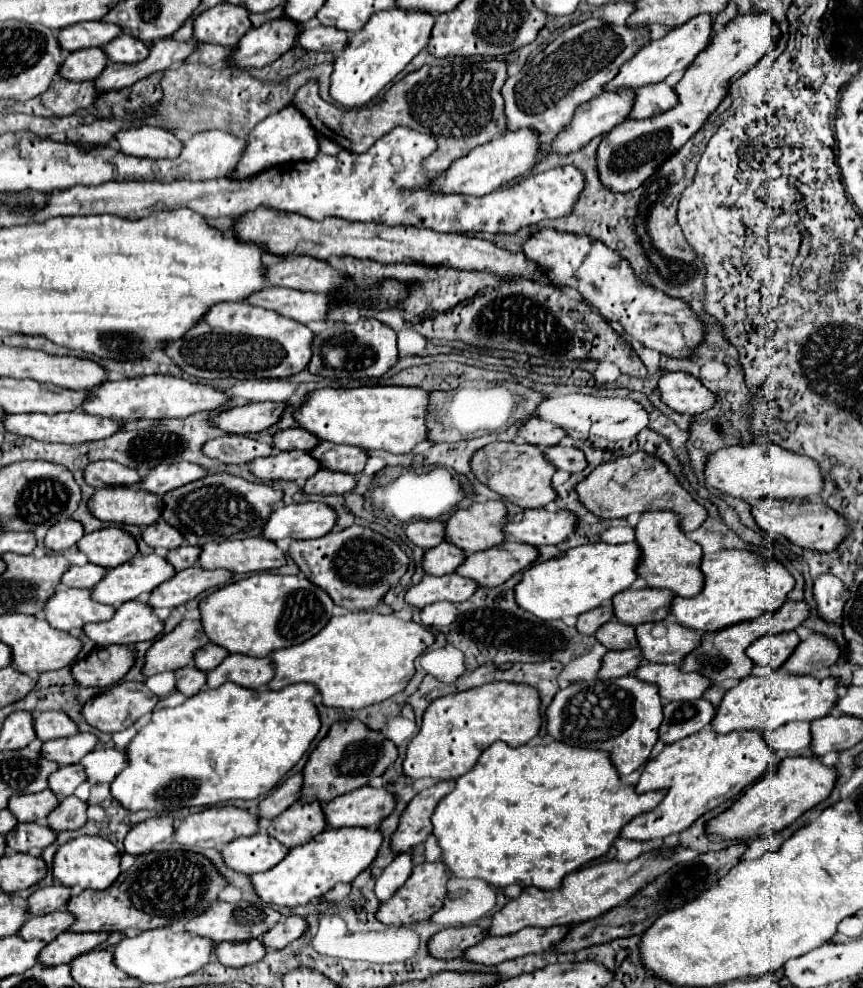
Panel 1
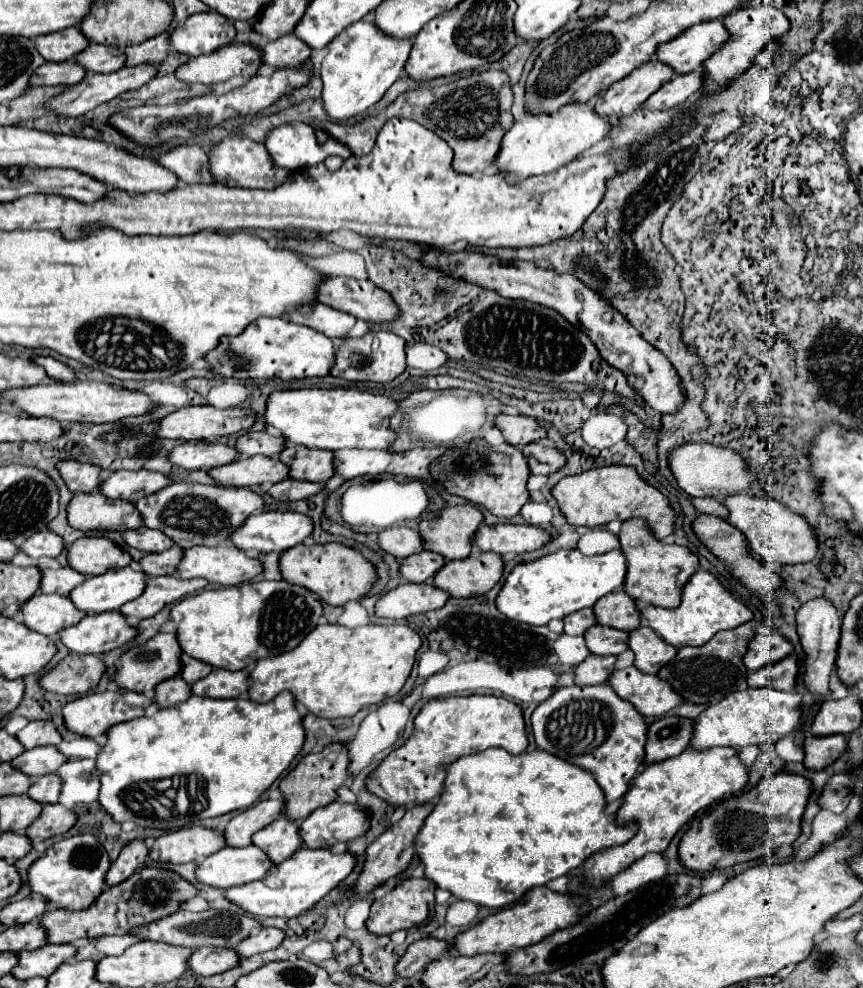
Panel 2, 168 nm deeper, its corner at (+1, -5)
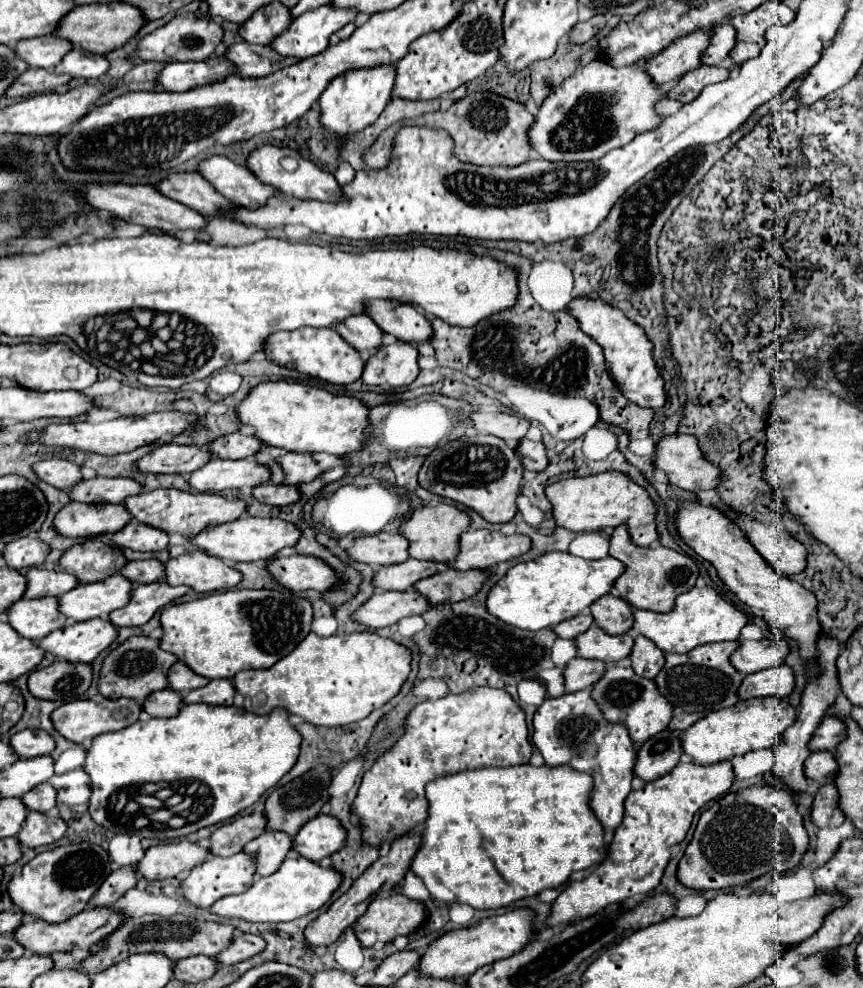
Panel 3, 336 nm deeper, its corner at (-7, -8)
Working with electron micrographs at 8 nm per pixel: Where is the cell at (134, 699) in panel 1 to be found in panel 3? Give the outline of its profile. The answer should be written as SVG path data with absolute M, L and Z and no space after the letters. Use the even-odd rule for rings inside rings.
M76 699L70 703L64 703L62 707L58 707L52 713L52 721L54 727L70 741L74 743L82 743L84 739L94 739L102 733L110 733L110 731L118 731L124 729L132 723L138 721L142 713L142 705L132 701L132 699Z

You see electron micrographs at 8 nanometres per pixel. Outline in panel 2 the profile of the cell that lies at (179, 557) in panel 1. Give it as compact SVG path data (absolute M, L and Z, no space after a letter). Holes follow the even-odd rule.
M170 548L158 554L146 554L140 562L138 568L146 574L146 576L166 576L166 574L174 574L178 562L180 562L180 548Z

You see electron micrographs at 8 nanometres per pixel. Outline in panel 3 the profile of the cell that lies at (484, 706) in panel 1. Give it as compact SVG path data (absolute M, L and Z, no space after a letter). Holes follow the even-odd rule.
M478 687L460 695L450 693L436 701L418 703L408 715L406 735L362 777L354 815L364 827L364 841L370 845L386 843L390 837L388 825L392 825L392 837L422 825L428 817L424 785L432 777L478 767L520 765L528 763L530 755L526 715L502 689Z

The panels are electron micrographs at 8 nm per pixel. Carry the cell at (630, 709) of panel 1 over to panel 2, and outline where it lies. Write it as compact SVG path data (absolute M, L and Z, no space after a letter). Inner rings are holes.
M608 684L560 688L548 700L538 704L532 714L536 746L588 770L604 790L608 804L628 792L644 758L646 728L644 716L640 716L634 706L628 706L622 698L616 698L616 692L610 690Z

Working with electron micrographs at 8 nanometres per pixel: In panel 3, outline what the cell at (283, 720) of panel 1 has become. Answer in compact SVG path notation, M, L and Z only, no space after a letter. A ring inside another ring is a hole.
M192 703L184 705L172 719L136 721L126 729L98 735L88 749L84 771L92 781L90 815L96 823L108 827L112 833L132 833L140 839L186 837L190 831L232 819L246 807L254 805L268 789L276 787L276 783L292 769L292 765L296 765L296 757L300 755L300 741L302 737L290 723L290 713L284 713L284 709L274 709L270 715L254 715L236 707ZM180 779L196 779L196 797L200 797L198 821L186 823L182 829L170 829L166 823L148 819L144 805L136 801L136 797L140 795L140 791L136 789L140 789L144 783L170 783Z

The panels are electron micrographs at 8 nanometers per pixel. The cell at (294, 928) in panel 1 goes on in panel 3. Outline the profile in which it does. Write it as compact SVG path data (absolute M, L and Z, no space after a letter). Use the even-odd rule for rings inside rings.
M238 933L232 941L230 947L224 949L224 953L220 953L216 959L224 965L236 965L240 961L246 961L250 957L254 957L256 953L260 953L266 947L266 941L260 935L252 935L252 933Z

